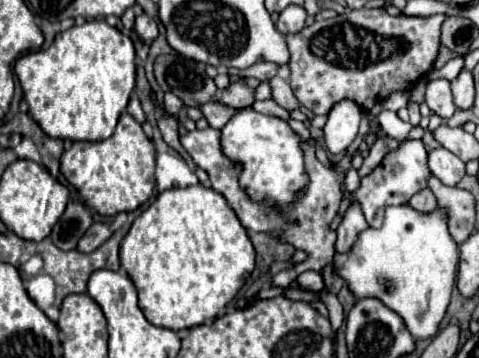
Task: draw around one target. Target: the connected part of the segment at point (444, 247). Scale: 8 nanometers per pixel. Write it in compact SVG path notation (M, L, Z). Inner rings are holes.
M410 204L388 206L384 224L380 228L368 228L360 232L348 254L340 254L336 250L332 258L332 270L346 282L348 290L354 294L356 300L376 298L384 302L406 322L406 328L418 340L432 338L438 332L438 326L450 302L450 294L456 278L456 266L458 266L458 244L448 232L446 210L436 208L424 214L414 210Z

